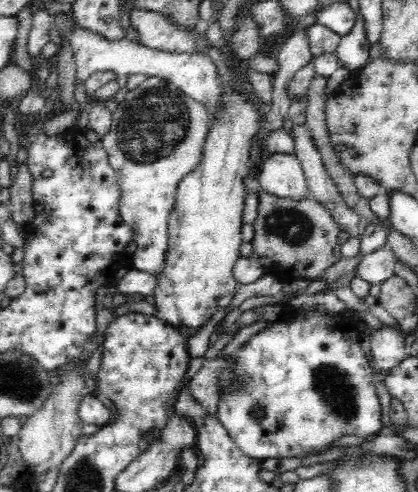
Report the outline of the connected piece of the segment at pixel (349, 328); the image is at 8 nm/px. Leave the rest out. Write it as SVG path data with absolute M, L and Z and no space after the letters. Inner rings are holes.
M300 309L285 311L279 319L271 322L263 330L256 332L242 346L240 358L238 358L238 364L235 368L239 382L231 388L227 388L227 392L224 395L220 395L216 419L223 425L223 428L245 456L260 462L269 458L306 458L308 456L316 456L333 448L337 443L341 443L343 439L352 439L355 435L362 436L362 438L377 436L375 433L379 434L383 428L381 420L382 408L372 380L373 370L368 365L368 357L366 357L360 345L362 337L363 333L360 331L359 323L351 320L344 313L327 315L326 313L320 313L316 309L308 312L300 311Z

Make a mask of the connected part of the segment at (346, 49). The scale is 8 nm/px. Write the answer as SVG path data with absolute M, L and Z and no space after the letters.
M358 13L354 26L350 29L347 36L340 40L339 46L335 51L339 60L339 65L348 70L363 68L369 58L370 45L366 41L364 19Z

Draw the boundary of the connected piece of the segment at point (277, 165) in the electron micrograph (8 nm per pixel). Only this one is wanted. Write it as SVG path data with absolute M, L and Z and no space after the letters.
M296 154L268 155L257 179L262 191L278 198L310 197L306 177Z

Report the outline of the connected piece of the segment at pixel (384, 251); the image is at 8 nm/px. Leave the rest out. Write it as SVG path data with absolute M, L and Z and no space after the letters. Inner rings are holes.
M385 244L377 250L364 255L357 266L356 276L372 284L380 284L384 279L394 275L396 258L391 248Z

